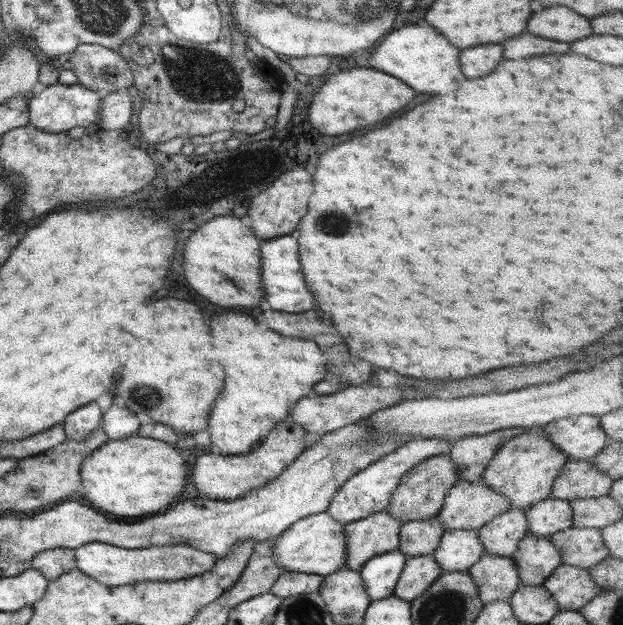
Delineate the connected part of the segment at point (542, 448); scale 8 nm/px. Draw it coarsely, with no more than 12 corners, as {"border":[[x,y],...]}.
{"border":[[541,426],[510,438],[481,479],[525,512],[569,461]]}

